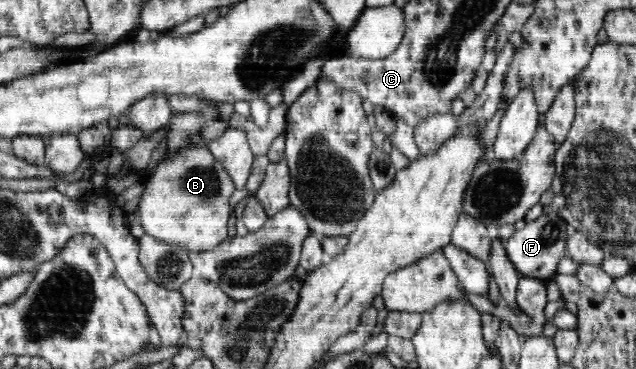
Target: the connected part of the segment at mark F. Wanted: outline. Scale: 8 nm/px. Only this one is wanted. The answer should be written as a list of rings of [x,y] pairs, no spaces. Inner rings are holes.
[[[556,210],[549,215],[541,215],[536,221],[523,222],[504,243],[507,258],[520,275],[547,281],[556,274],[560,260],[566,256],[566,241],[570,232],[567,222],[559,217]]]

